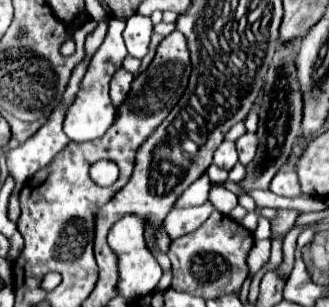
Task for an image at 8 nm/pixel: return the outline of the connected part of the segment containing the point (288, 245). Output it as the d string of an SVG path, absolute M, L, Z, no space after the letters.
M293 228L285 240L283 240L283 260L285 260L285 276L291 272L293 268L293 250L295 250L295 242L297 242L297 236L303 228Z

